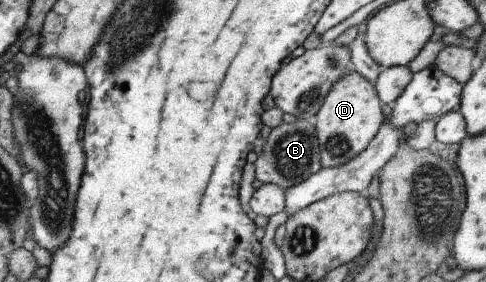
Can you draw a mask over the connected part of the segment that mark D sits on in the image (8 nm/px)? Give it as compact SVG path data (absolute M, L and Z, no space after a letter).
M354 70L336 80L315 113L315 136L322 168L337 168L360 154L383 122L381 101L371 83Z

